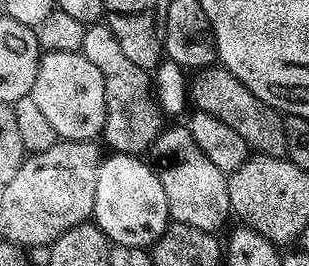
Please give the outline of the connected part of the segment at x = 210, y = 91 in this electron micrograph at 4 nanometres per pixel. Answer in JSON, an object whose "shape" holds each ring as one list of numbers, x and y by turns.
{"shape":[[214,64,196,71,188,83,188,101,197,110,207,112,207,116,215,116,215,120,223,120,223,124,228,124,234,132,239,132,239,136,247,140,250,151,270,154,276,158,286,155,282,115,265,106,263,100,259,100,259,96,247,88,247,84,243,84,224,66]]}

